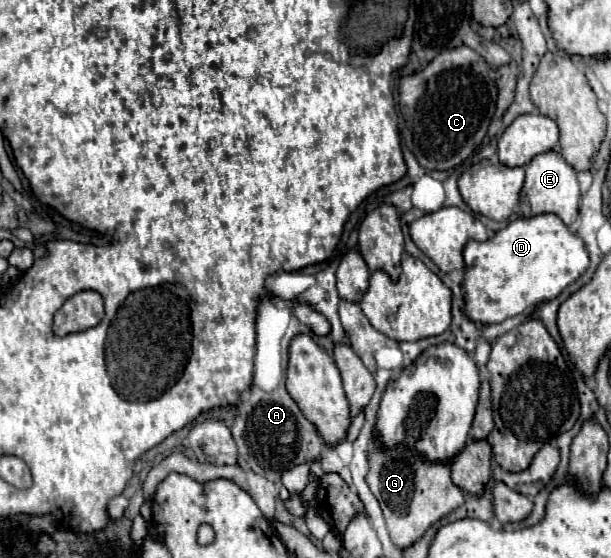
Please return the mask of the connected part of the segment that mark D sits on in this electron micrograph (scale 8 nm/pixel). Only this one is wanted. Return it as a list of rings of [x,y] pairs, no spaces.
[[[537,215],[527,219],[519,217],[511,221],[505,229],[497,231],[487,241],[469,241],[463,249],[463,259],[465,259],[465,279],[463,279],[465,301],[461,311],[467,315],[467,319],[483,325],[503,323],[505,319],[515,317],[533,305],[555,299],[589,265],[589,255],[583,241],[577,235],[573,235],[555,215]]]

